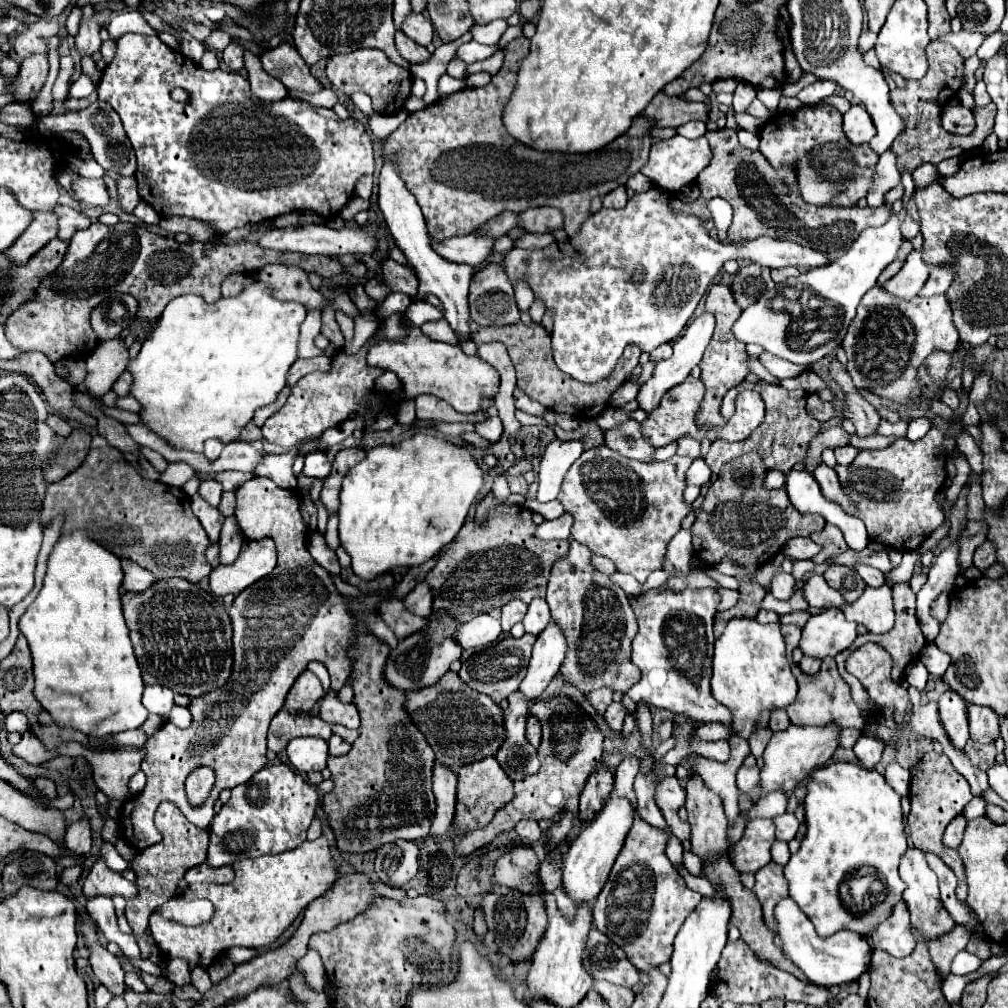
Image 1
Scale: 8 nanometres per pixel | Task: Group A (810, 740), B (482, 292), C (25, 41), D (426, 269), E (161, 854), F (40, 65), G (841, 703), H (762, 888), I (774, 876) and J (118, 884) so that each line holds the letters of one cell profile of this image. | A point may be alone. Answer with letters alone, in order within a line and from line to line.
A
B
C
D
E
F
G
H I
J

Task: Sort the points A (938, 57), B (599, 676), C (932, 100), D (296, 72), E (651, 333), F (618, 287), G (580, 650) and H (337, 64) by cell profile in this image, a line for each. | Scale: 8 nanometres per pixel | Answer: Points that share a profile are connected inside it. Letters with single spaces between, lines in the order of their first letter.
A C
B G
D
E F
H

